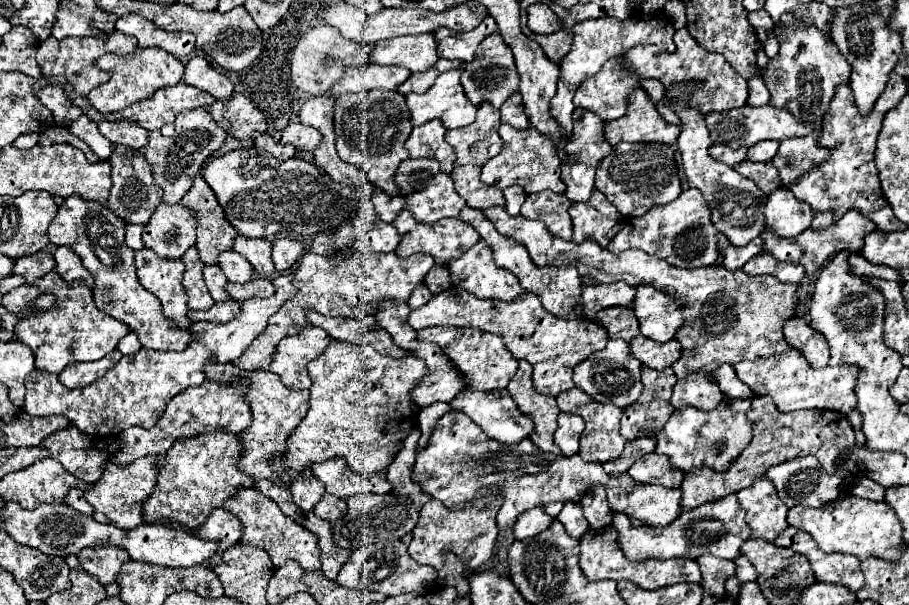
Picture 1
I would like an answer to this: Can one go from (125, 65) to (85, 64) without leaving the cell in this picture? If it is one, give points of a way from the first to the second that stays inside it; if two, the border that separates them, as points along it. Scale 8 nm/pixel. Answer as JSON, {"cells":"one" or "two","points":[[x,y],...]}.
{"cells":"two","points":[[89,92],[110,80],[110,74],[99,70],[96,65],[96,61],[103,54],[115,53],[126,56],[135,52],[138,47]]}

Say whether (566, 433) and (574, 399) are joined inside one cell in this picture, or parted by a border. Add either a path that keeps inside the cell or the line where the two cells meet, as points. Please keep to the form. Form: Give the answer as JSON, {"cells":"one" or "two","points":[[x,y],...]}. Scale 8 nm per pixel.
{"cells":"two","points":[[560,413],[574,414],[580,416],[585,421],[585,427],[580,437],[579,453]]}

